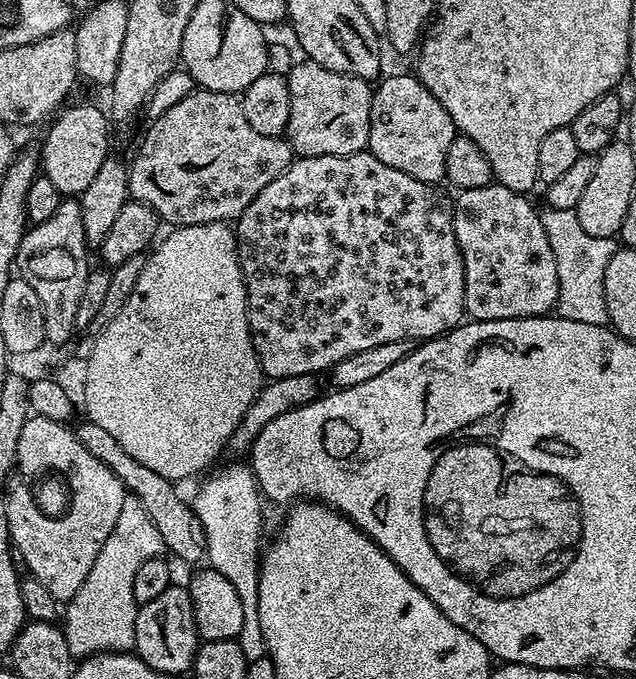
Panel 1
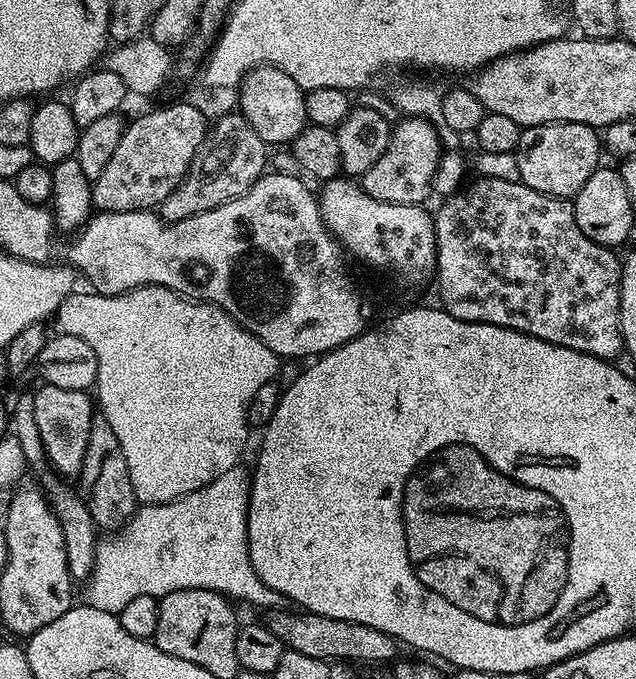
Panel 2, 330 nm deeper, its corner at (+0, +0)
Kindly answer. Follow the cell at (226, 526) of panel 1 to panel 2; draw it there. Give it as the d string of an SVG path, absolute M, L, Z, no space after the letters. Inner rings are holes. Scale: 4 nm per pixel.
M237 466L218 474L214 482L202 486L169 504L145 504L137 507L136 512L126 521L124 527L117 528L96 545L93 572L89 574L84 596L87 607L106 610L118 614L134 598L143 596L161 597L170 594L179 586L182 590L210 590L219 592L233 601L245 600L263 610L284 610L289 600L278 590L270 590L254 570L248 549L248 503L252 493L252 477L249 469Z

